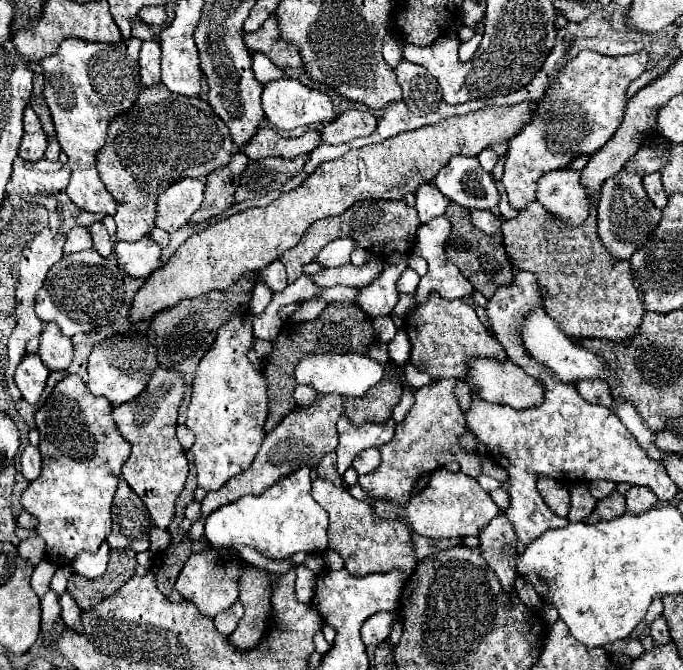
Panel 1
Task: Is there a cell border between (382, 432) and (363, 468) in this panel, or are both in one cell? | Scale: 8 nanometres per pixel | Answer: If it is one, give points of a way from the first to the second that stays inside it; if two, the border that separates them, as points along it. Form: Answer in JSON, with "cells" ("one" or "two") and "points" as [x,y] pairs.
{"cells":"two","points":[[352,466],[352,462],[357,458],[357,455],[365,451],[365,449],[379,448]]}

